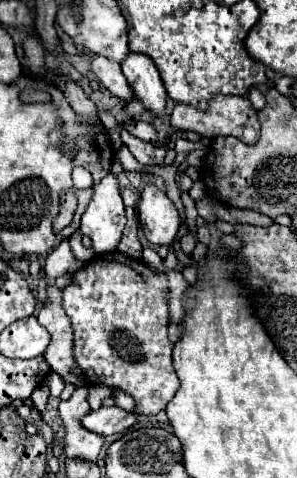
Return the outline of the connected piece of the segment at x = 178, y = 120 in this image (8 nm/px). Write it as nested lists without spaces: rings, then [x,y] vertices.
[[[216,95],[216,97],[212,97],[208,111],[200,111],[200,109],[196,109],[192,105],[178,103],[174,107],[170,123],[172,123],[172,127],[178,127],[182,131],[196,131],[202,137],[232,135],[232,137],[238,137],[240,141],[244,141],[248,145],[256,143],[258,137],[260,137],[260,123],[258,123],[256,109],[252,107],[248,97],[238,97],[238,95]]]

